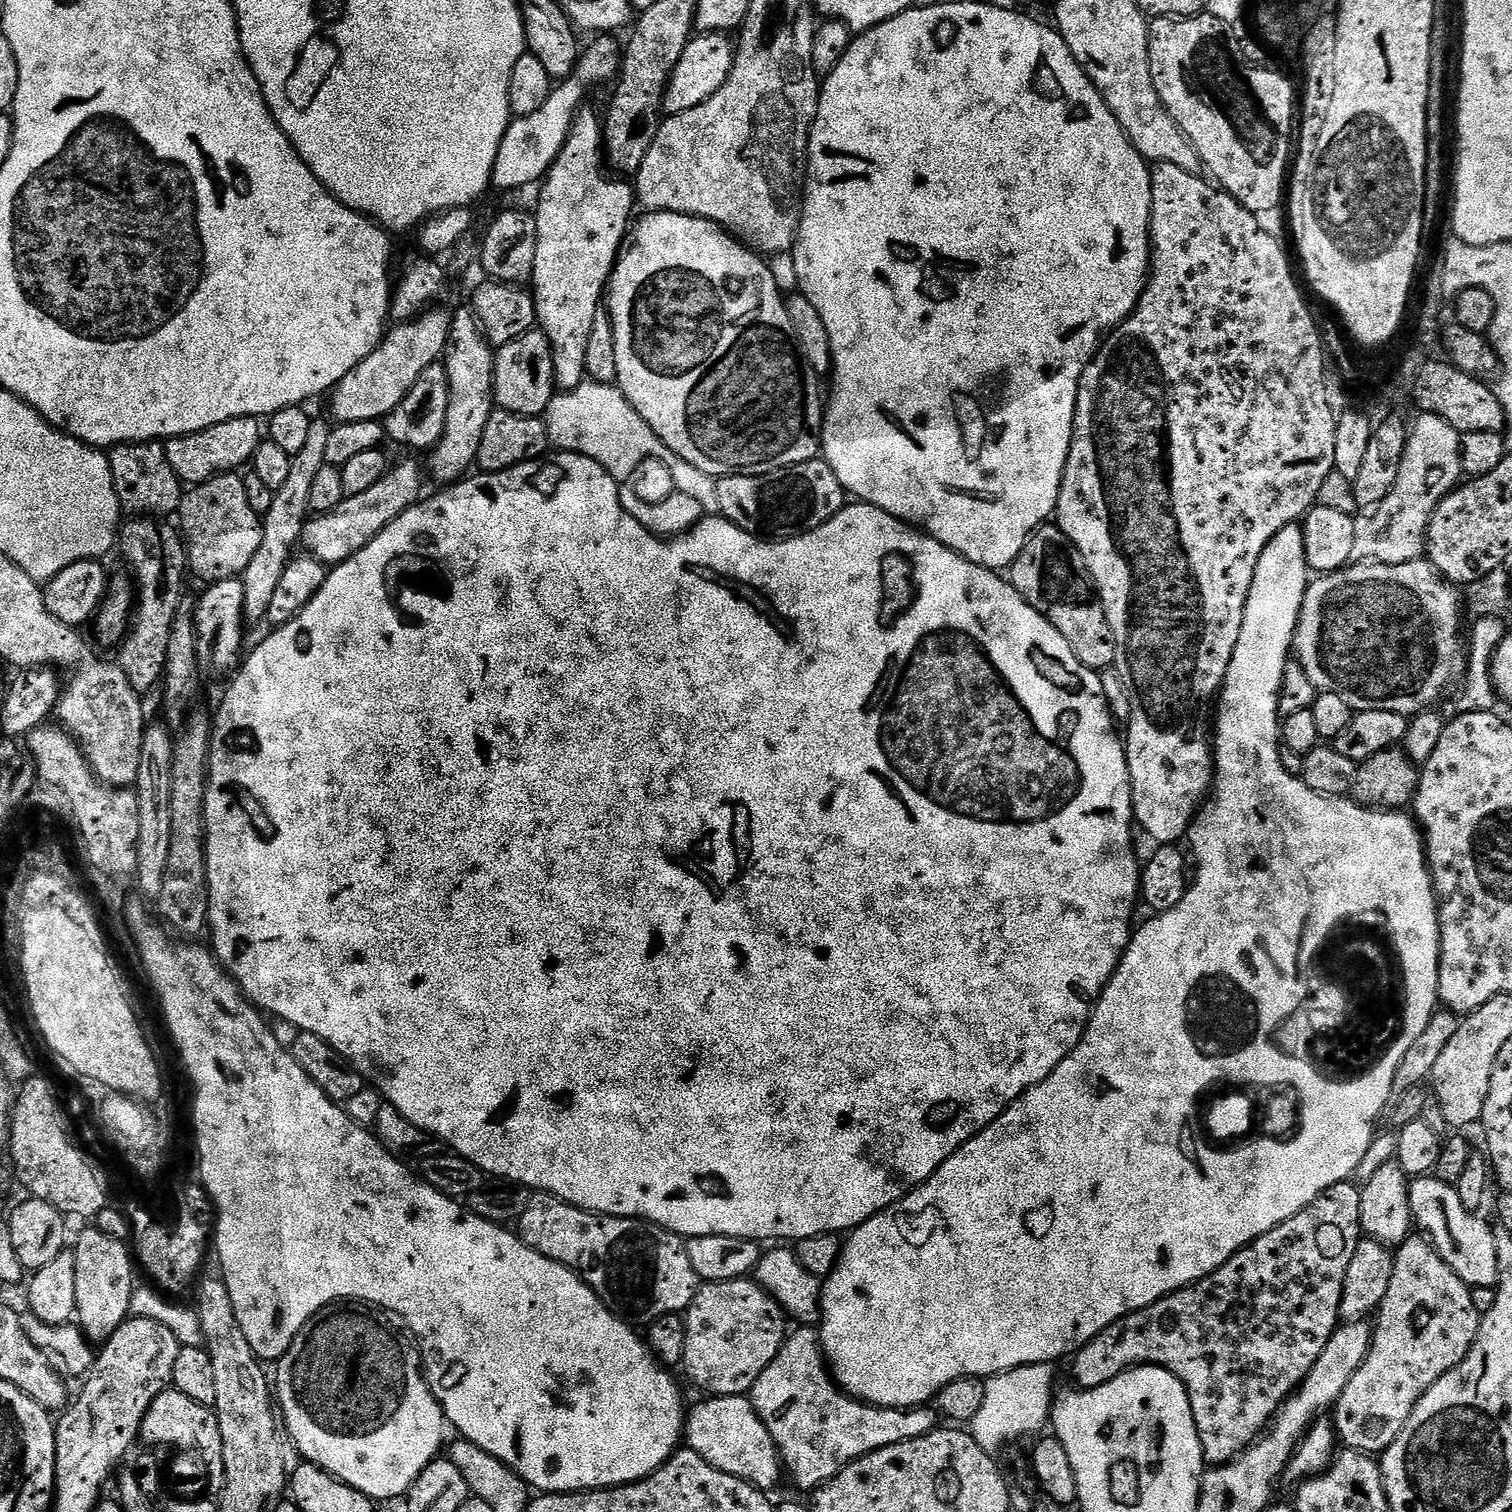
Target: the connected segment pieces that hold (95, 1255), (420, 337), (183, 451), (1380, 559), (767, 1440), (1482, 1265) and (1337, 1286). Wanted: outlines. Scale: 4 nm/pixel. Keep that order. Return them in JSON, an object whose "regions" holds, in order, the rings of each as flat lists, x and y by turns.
{"regions":[[[88,1226,76,1240,74,1255,74,1294,78,1327,89,1341,105,1342,127,1320,132,1311,132,1268,134,1260,130,1248,123,1240,106,1238,95,1226]],[[432,306,414,320,405,320,387,329,386,335,373,352,356,367,342,382,331,389,332,416,336,424,346,422,383,421,410,394,414,382,426,370,426,366,437,363,443,357,444,347,450,334,452,312]],[[239,416,218,422,201,432,189,436,173,436,164,444,166,458,174,466,174,474,185,485,205,484,214,476,235,473,236,468,251,465,258,446,262,443,262,424,257,417]],[[1421,411,1416,421,1410,424,1407,429,1408,440,1405,442,1404,457,1400,467,1398,468,1397,481,1394,482,1393,488,1388,494,1386,494,1383,501,1371,509,1367,514,1360,514,1355,517,1356,525,1354,526,1354,548,1350,553,1350,561,1352,562,1371,562,1374,564,1401,564,1402,562,1410,562,1411,560,1419,560,1425,555,1426,552,1426,541,1428,538,1428,523,1430,518,1434,514,1434,510,1442,502,1442,498,1448,495,1453,488,1457,487,1462,480,1462,469,1460,467,1460,437,1461,433,1454,430,1454,426,1444,421,1442,417,1438,417,1430,412]],[[747,1395,704,1398,696,1409,689,1411,682,1433,687,1447,695,1450,710,1466,742,1478,761,1490,769,1490,782,1480,780,1454,768,1427,757,1414]],[[1432,1174,1413,1179,1408,1185,1408,1205,1419,1231,1464,1284,1473,1289,1496,1288,1498,1250,1493,1225,1479,1220,1481,1217,1477,1213,1466,1210,1453,1185,1436,1179]],[[1345,1182,1330,1186,1317,1200,1310,1202,1310,1206,1306,1206,1298,1214,1294,1214,1294,1218,1274,1226,1274,1230,1262,1234,1257,1240,1250,1242,1242,1250,1238,1250,1221,1268,1214,1270,1206,1278,1202,1278,1196,1284,1180,1288,1177,1292,1162,1297,1158,1302,1154,1302,1137,1312,1130,1312,1118,1322,1106,1326,1106,1330,1102,1330,1102,1334,1095,1336,1085,1348,1081,1348,1079,1352,1075,1353,1074,1359,1071,1361,1071,1363,1073,1362,1072,1376,1076,1379,1075,1387,1080,1390,1097,1388,1114,1378,1118,1378,1118,1374,1122,1374,1128,1368,1139,1368,1141,1364,1153,1364,1159,1368,1170,1370,1183,1382,1188,1391,1205,1461,1212,1466,1228,1464,1245,1448,1249,1448,1268,1427,1281,1404,1299,1388,1301,1382,1306,1378,1306,1374,1310,1374,1314,1362,1318,1362,1318,1354,1322,1354,1322,1346,1326,1346,1326,1342,1330,1342,1330,1338,1336,1333,1336,1329,1341,1323,1340,1299,1344,1289,1344,1275,1350,1266,1350,1258,1354,1258,1354,1250,1360,1245,1362,1239,1360,1231,1360,1188,1354,1185,1355,1183]]]}

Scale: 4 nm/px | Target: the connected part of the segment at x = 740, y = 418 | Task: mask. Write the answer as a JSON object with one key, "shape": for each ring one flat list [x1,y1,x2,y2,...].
{"shape":[[648,212,638,220,629,227,620,246,606,289,606,307,614,326,614,351,618,353,616,384,624,397,667,448,674,450,678,458,686,458,690,466,698,466,698,470,713,478,757,476,779,468,789,468,798,462,817,459,822,452,826,411,825,397,820,397,822,380,798,350,794,326,790,323,790,314,786,314,785,297,774,282,774,274,770,274,767,263,751,248,741,244,731,232,725,232,720,225,697,216]]}

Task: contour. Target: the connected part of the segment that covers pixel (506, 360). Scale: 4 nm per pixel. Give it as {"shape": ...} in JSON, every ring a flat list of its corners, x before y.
{"shape":[[533,330,522,334,522,338,514,338,514,342,499,345,494,355,496,361,492,375,492,399,495,407,523,416,543,417,557,391,552,347,548,337,539,330]]}

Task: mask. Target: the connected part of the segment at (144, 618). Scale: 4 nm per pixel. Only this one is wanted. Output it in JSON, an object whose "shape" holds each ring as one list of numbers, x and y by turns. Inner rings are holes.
{"shape":[[141,515,139,518,132,518,129,524,127,521,118,533,118,552,124,555,125,562,132,567,131,575,138,585,138,603,134,608,134,619,131,621,127,636,119,645,118,663,134,690,141,694,147,694,155,684,157,687,163,681,166,650,170,647,170,632,180,609,180,603,186,598,184,575,187,577,190,572,188,549,179,527,175,523,168,523,172,522,164,518]]}

